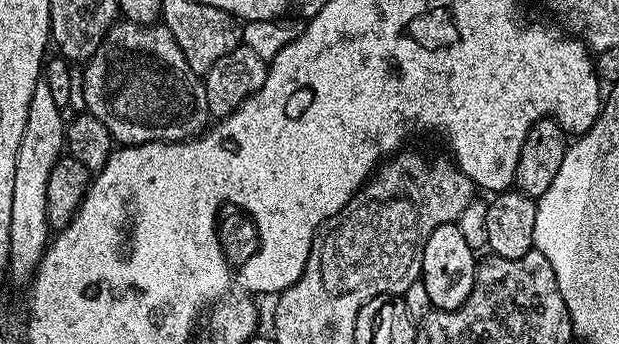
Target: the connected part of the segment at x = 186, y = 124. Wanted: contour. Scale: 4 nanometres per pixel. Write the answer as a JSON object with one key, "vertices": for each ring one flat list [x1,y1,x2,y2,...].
{"vertices":[[124,20,114,22,83,69,85,75,79,78,79,98,85,101,84,109,111,132,114,143,141,146,145,142,184,142,198,137,210,125,202,75,191,72,179,44,175,44,171,32,163,24,140,26]]}

